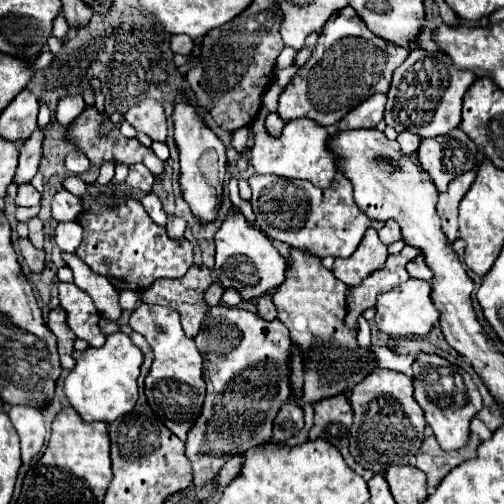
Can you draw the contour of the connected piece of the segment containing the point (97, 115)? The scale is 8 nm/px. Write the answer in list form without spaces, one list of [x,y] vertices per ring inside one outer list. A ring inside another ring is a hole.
[[[86,105],[84,111],[82,111],[82,115],[76,117],[76,119],[66,127],[66,141],[72,143],[78,151],[84,151],[84,155],[88,155],[88,151],[90,151],[88,157],[90,157],[90,161],[92,161],[94,165],[98,165],[98,167],[100,167],[102,163],[106,163],[106,161],[110,161],[110,163],[114,163],[114,165],[118,165],[118,163],[124,163],[124,165],[144,163],[144,165],[150,169],[152,175],[162,175],[162,173],[164,173],[164,161],[154,155],[152,147],[144,147],[138,139],[126,139],[126,137],[120,133],[118,127],[114,127],[114,129],[108,131],[106,135],[100,133],[102,123],[104,123],[106,117],[108,117],[106,111],[100,113],[100,111],[96,109],[96,105]]]

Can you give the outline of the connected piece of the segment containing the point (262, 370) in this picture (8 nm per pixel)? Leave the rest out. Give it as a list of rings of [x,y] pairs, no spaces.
[[[214,305],[208,307],[204,317],[204,325],[200,333],[194,337],[196,347],[204,359],[204,381],[206,381],[206,401],[200,417],[188,431],[186,439],[186,457],[192,467],[192,487],[200,487],[206,481],[214,479],[224,463],[232,457],[248,451],[250,447],[258,445],[260,441],[272,439],[272,423],[274,417],[284,401],[290,397],[288,385],[288,357],[290,357],[290,335],[288,329],[278,321],[264,321],[256,313],[228,307],[228,305]]]

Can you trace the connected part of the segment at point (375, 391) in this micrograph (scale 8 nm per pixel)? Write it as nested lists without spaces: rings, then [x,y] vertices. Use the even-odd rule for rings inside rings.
[[[376,367],[368,377],[364,377],[364,381],[360,381],[360,385],[354,385],[352,397],[350,397],[350,405],[354,409],[354,425],[350,429],[350,453],[354,455],[358,465],[362,465],[364,469],[370,469],[370,471],[384,473],[388,469],[388,465],[408,465],[410,459],[418,453],[418,449],[424,441],[426,421],[424,421],[424,413],[422,413],[420,405],[414,401],[412,393],[414,393],[414,387],[412,387],[410,377],[406,377],[404,373],[380,369],[380,367]]]

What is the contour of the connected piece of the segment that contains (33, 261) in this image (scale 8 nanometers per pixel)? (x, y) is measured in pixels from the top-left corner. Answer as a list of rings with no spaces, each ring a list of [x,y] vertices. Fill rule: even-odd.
[[[20,237],[20,249],[22,249],[22,255],[24,255],[24,261],[26,265],[34,271],[34,273],[40,273],[44,269],[44,249],[36,249],[28,237]]]

